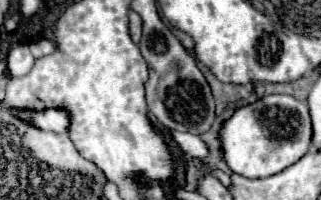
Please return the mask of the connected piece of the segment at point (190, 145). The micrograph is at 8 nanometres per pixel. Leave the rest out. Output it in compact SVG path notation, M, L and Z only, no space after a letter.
M170 131L174 141L180 145L180 149L184 149L186 153L190 153L196 159L202 159L206 155L206 145L200 141L200 137L190 135L190 133L180 133L180 131Z

